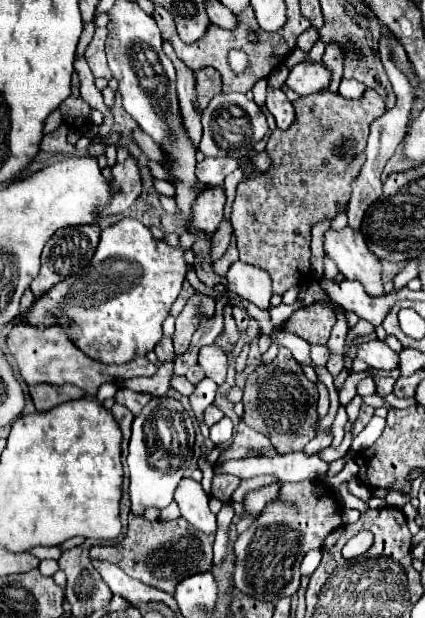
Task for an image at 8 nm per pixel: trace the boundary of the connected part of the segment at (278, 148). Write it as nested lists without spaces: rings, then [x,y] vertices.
[[[366,88],[366,92],[362,94],[360,100],[346,100],[342,98],[340,94],[332,94],[332,92],[318,92],[318,94],[312,94],[312,96],[306,96],[306,98],[298,98],[292,102],[294,104],[294,110],[296,110],[296,120],[294,124],[288,128],[288,130],[274,130],[270,134],[270,140],[268,140],[268,146],[266,146],[266,154],[268,158],[272,160],[270,168],[264,172],[264,176],[260,178],[254,178],[250,182],[240,182],[238,188],[236,188],[236,200],[232,204],[232,226],[234,226],[234,232],[236,232],[236,242],[238,242],[238,250],[240,250],[240,260],[246,262],[246,264],[252,264],[252,266],[258,266],[262,270],[266,270],[272,278],[272,292],[274,294],[284,294],[286,290],[294,288],[294,286],[300,286],[304,282],[310,282],[312,280],[312,268],[310,268],[310,230],[314,224],[318,224],[320,220],[328,218],[328,220],[334,220],[334,216],[340,212],[340,210],[346,210],[346,204],[350,200],[350,194],[352,194],[352,182],[356,180],[356,176],[360,174],[362,170],[362,164],[366,162],[366,140],[368,140],[368,128],[370,124],[380,118],[386,108],[384,108],[384,100],[380,98],[380,94],[372,88]]]

